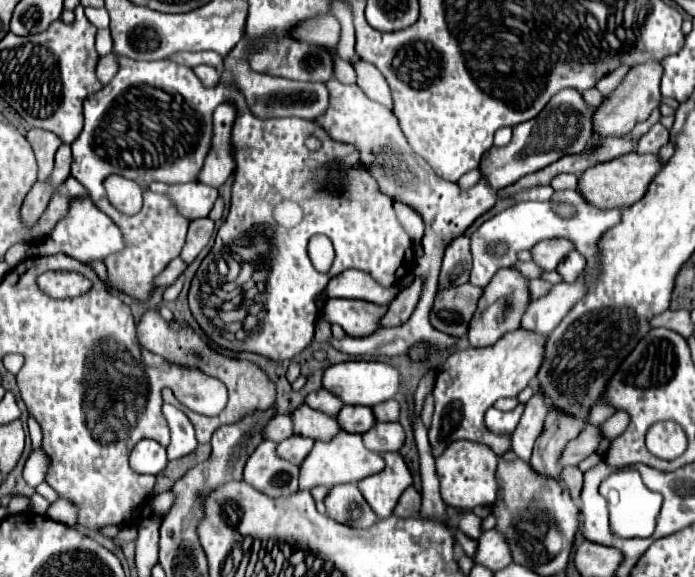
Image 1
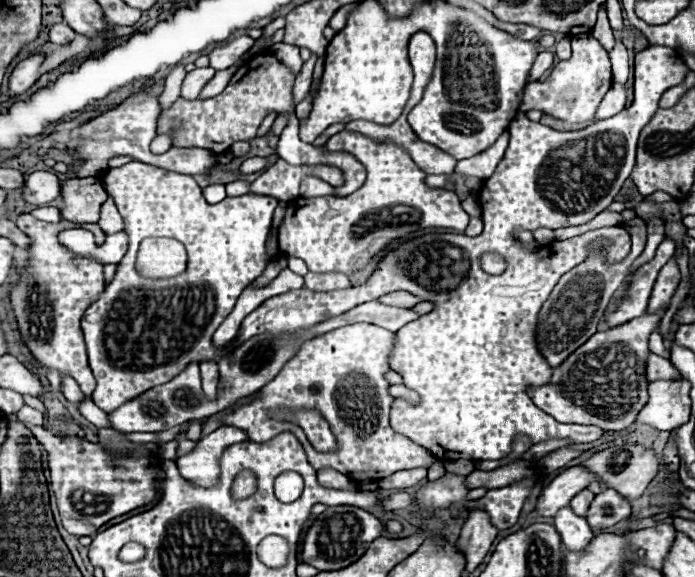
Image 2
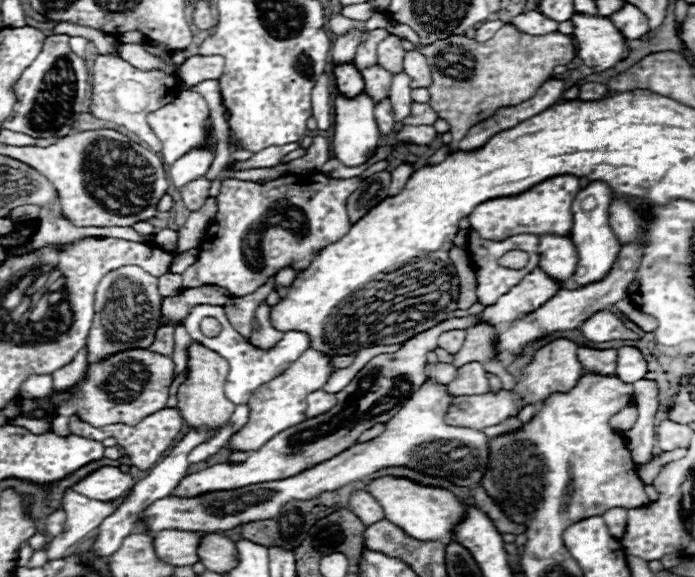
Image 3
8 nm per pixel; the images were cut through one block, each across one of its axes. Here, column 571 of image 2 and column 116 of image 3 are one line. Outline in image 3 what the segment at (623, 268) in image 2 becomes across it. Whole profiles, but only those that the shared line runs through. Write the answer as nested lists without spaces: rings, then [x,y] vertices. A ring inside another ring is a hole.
[[[124,266],[98,284],[96,290],[96,314],[88,334],[88,366],[102,362],[122,350],[150,348],[154,334],[162,318],[162,296],[158,292],[158,278],[136,266]]]

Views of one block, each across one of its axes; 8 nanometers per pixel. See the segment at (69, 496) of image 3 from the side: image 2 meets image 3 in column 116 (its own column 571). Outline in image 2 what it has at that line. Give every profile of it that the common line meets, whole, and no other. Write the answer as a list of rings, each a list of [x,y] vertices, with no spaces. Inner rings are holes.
[[[586,488],[586,490],[578,492],[578,494],[576,494],[576,496],[570,500],[570,506],[572,506],[572,510],[574,510],[578,516],[584,516],[592,500],[594,500],[594,494],[592,494],[592,492]]]

